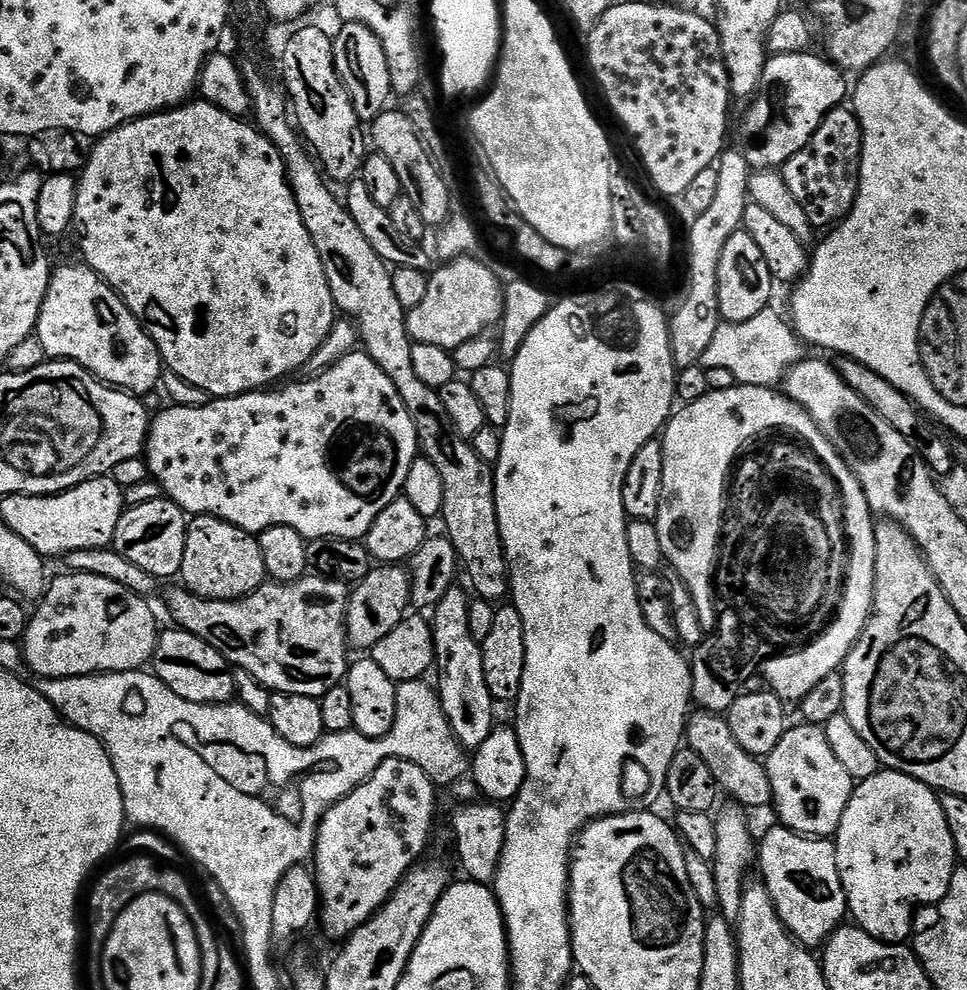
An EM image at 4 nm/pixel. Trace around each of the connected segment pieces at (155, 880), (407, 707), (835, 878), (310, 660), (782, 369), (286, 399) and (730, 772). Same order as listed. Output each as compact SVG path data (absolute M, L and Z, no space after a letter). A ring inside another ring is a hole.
M132 856L129 860L124 860L121 864L106 869L100 877L98 876L95 877L97 880L92 888L92 897L88 900L88 936L92 939L96 950L103 949L105 942L108 941L108 935L118 914L122 914L122 910L126 910L126 906L130 906L134 898L147 892L157 892L168 896L182 908L187 916L192 912L206 911L205 905L200 900L196 900L196 892L192 889L191 882L182 873L155 864L148 856ZM104 912L108 912L108 920L104 920Z
M148 670L101 672L95 676L40 680L38 687L40 693L56 707L57 712L72 727L89 732L91 736L104 743L104 748L110 754L110 762L118 774L118 786L124 795L124 815L127 823L129 825L137 824L140 828L153 828L156 832L165 832L198 867L205 868L212 875L213 882L220 887L221 894L228 899L228 904L232 907L237 922L240 923L240 940L244 943L242 960L245 965L260 966L263 964L264 956L268 952L268 944L270 945L270 937L274 932L274 890L278 890L278 882L282 880L282 874L286 874L286 870L290 870L295 864L305 863L315 853L316 832L320 829L320 820L328 813L333 804L336 804L342 798L346 798L346 794L350 794L358 785L366 782L370 778L370 774L374 774L374 770L378 770L378 766L382 766L382 762L387 760L414 762L414 766L421 768L431 778L432 783L437 786L452 784L455 780L462 779L463 776L465 779L470 768L469 757L466 755L465 749L461 748L460 743L456 740L450 722L442 710L437 689L424 680L411 680L398 685L396 717L390 734L386 734L377 740L355 734L326 734L318 743L309 748L290 746L290 742L286 742L286 738L278 735L274 730L274 726L269 724L265 717L250 714L250 710L246 710L246 706L242 706L239 702L195 704L186 701L186 699L180 698L178 694L174 694L169 686L162 683L159 677Z
M775 826L758 840L758 872L762 875L762 883L768 888L770 898L778 910L778 918L786 926L786 930L799 944L809 950L816 950L827 941L828 937L845 923L849 915L848 899L838 874L836 861L836 845L831 839L815 836L802 836L799 832L791 832L789 828Z
M305 574L300 580L295 580L289 584L278 584L275 582L266 582L257 592L252 592L249 596L244 596L240 600L207 600L201 596L195 596L183 586L172 588L164 596L164 604L168 607L168 612L172 615L171 622L177 629L188 631L190 634L196 635L202 642L208 643L222 654L233 669L241 668L246 670L254 678L258 678L258 682L262 682L273 693L279 694L306 694L307 696L315 696L317 698L324 696L330 690L341 687L345 683L348 669L350 667L350 659L348 660L348 652L350 653L350 645L348 643L348 628L344 624L346 622L346 614L348 613L348 601L350 599L350 588L345 581L328 580L324 576L315 574Z
M767 307L750 318L746 323L729 324L722 322L714 332L709 349L703 354L701 367L707 369L730 370L737 383L744 385L779 385L789 369L799 364L806 352L803 341L796 335L795 329L774 311Z
M357 350L344 356L334 366L327 368L322 374L300 378L297 384L285 383L281 392L261 390L247 392L241 396L225 396L213 399L206 405L168 406L165 412L151 417L146 445L146 459L151 479L160 486L161 493L173 500L185 514L192 516L216 516L220 520L230 522L242 530L259 534L274 526L286 526L294 530L305 540L355 540L363 541L368 535L370 526L374 526L374 518L390 506L390 502L401 499L406 474L410 474L410 466L418 455L418 437L414 418L410 418L410 410L406 410L406 402L402 402L402 394L398 394L398 386L390 382L390 377L382 371L382 366L374 362L367 352Z
M703 710L693 711L688 718L686 744L694 754L698 754L698 758L702 758L702 762L706 762L706 766L710 766L710 774L714 774L717 789L721 793L729 792L737 800L733 800L737 805L748 809L769 807L772 804L767 767L757 757L746 754L742 746L738 746L738 738L734 738L723 715Z

